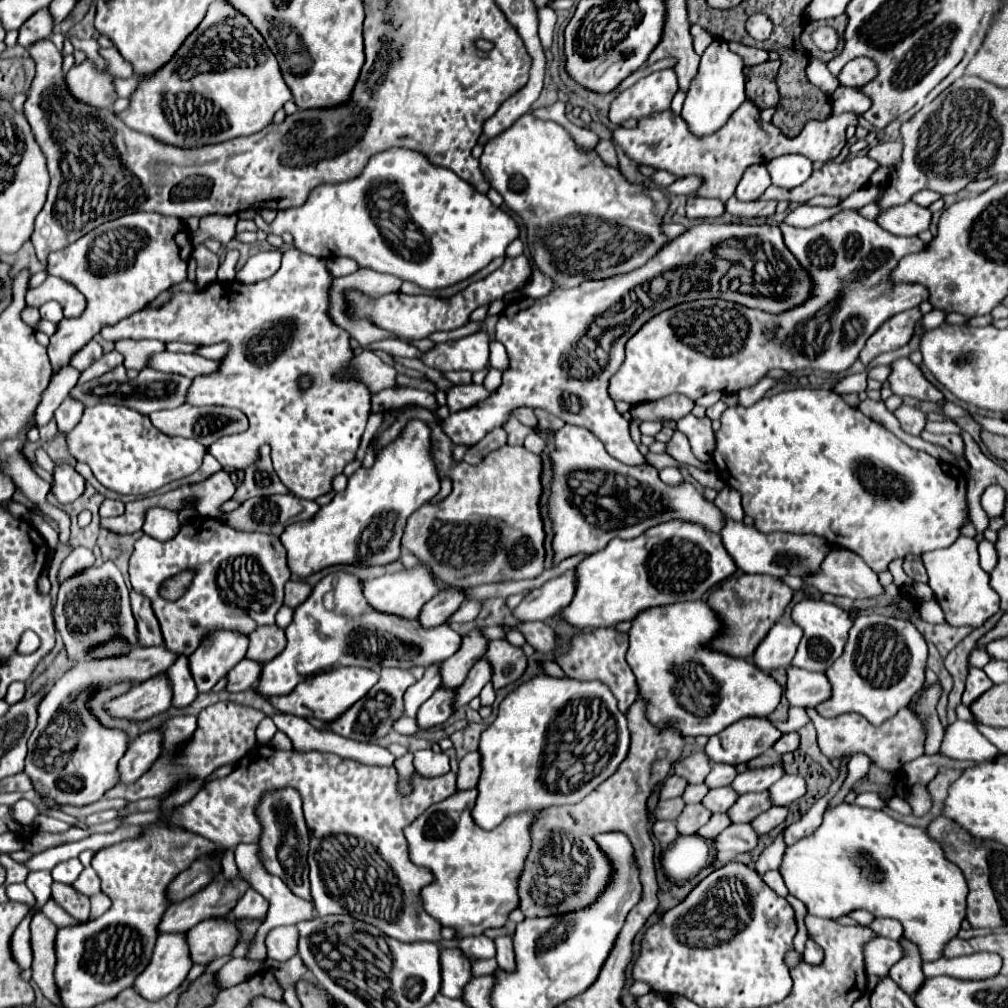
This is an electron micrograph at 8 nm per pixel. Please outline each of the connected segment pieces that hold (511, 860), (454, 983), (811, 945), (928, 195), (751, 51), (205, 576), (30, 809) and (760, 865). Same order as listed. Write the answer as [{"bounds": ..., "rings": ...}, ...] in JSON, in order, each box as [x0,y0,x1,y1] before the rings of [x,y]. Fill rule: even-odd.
[{"bounds":[405,790,533,940],"rings":[[[477,790],[455,792],[445,802],[437,802],[429,806],[413,824],[405,828],[405,838],[409,842],[409,858],[413,864],[431,870],[433,882],[421,888],[423,908],[429,916],[433,916],[441,926],[449,926],[455,930],[455,938],[461,940],[465,936],[479,936],[485,928],[501,928],[507,922],[507,914],[517,908],[517,878],[523,870],[525,856],[531,848],[529,824],[533,820],[533,812],[513,814],[503,820],[493,830],[481,830],[473,824],[471,808],[475,804]]]},{"bounds":[441,948,471,998],"rings":[[[441,948],[441,994],[461,998],[463,986],[471,980],[471,962],[455,948]]]},{"bounds":[803,940,823,964],"rings":[[[807,940],[805,944],[805,952],[803,952],[803,960],[809,964],[819,964],[823,960],[823,952],[821,946],[815,944],[815,940]]]},{"bounds":[913,190,941,208],"rings":[[[925,190],[925,192],[917,192],[917,196],[913,196],[913,202],[927,208],[931,202],[935,202],[935,200],[939,200],[939,198],[941,198],[939,192],[929,192],[929,190]]]},{"bounds":[729,42,767,66],"rings":[[[729,42],[729,48],[743,58],[743,64],[745,66],[753,66],[753,64],[759,64],[759,62],[765,62],[767,60],[767,52],[765,50],[759,50],[759,48],[751,48],[751,46],[743,46],[743,44],[737,44],[737,42]]]},{"bounds":[129,516,291,656],"rings":[[[195,516],[189,520],[189,524],[181,526],[179,534],[167,542],[159,542],[147,534],[143,534],[135,542],[135,552],[129,560],[129,576],[131,586],[135,592],[143,594],[151,600],[153,612],[161,624],[165,648],[177,654],[189,656],[197,650],[197,644],[201,644],[201,638],[209,636],[209,632],[215,632],[217,628],[227,628],[233,632],[245,632],[251,634],[259,626],[275,624],[275,614],[283,604],[283,588],[289,580],[291,572],[287,566],[287,552],[281,544],[281,540],[273,534],[261,534],[261,532],[241,532],[233,530],[231,526],[223,524],[221,520],[207,518],[207,516]],[[185,568],[197,568],[197,574],[193,578],[193,586],[175,602],[163,600],[159,596],[159,586],[167,576],[175,576],[177,572]]]},{"bounds":[11,798,39,824],"rings":[[[25,798],[17,800],[11,808],[13,808],[13,818],[21,824],[31,824],[31,820],[39,814],[33,803]]]},{"bounds":[755,832,787,874],"rings":[[[783,832],[773,840],[773,844],[769,848],[763,850],[763,854],[759,856],[757,864],[755,864],[755,870],[759,874],[765,874],[767,870],[777,870],[781,866],[781,856],[785,854],[787,850],[787,844],[783,840]]]}]

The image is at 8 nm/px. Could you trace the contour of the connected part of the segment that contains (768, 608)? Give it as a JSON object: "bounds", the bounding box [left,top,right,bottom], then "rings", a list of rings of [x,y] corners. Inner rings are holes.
{"bounds":[707,574,793,658],"rings":[[[743,574],[739,578],[731,576],[723,580],[719,588],[713,590],[707,598],[707,604],[713,606],[713,612],[721,620],[721,632],[713,638],[713,642],[707,644],[707,648],[735,658],[749,658],[765,638],[769,628],[783,616],[791,598],[793,590],[773,576]]]}

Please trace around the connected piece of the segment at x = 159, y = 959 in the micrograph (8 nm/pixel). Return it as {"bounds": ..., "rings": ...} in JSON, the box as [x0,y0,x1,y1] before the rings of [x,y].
{"bounds":[133,934,191,1000],"rings":[[[161,934],[149,966],[137,976],[133,988],[147,1000],[161,1000],[185,982],[191,966],[185,934]]]}

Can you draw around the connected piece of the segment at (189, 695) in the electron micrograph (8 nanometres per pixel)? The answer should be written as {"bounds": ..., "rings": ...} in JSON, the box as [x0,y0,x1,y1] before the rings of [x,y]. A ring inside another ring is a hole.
{"bounds":[167,656,199,708],"rings":[[[179,656],[173,668],[167,670],[169,680],[173,684],[173,706],[175,708],[187,708],[193,704],[193,700],[199,696],[197,686],[193,684],[193,676],[187,666],[187,658]]]}

